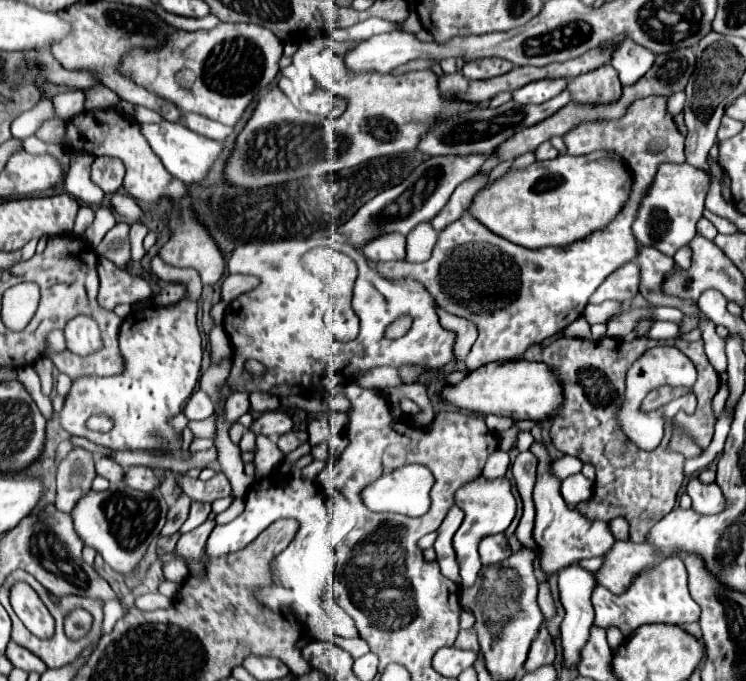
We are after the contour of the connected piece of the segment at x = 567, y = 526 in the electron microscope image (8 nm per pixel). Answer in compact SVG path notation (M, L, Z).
M534 442L530 450L538 458L538 480L536 480L536 488L534 488L536 522L534 522L532 536L534 536L534 542L538 546L540 566L546 572L546 576L552 576L554 572L558 572L570 564L576 564L584 558L594 558L594 556L602 556L602 554L610 552L610 548L614 546L616 540L610 532L608 522L588 520L578 510L570 510L560 494L560 482L548 470L552 458L548 456L546 448L542 444Z

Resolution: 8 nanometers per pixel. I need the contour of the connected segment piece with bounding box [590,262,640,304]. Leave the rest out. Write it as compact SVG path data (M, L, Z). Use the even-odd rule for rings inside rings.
M628 262L614 270L600 288L592 294L590 302L600 304L604 300L632 300L638 294L640 278L638 278L638 266L636 262Z

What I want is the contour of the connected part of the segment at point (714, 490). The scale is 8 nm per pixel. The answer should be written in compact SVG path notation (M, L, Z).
M692 476L686 486L686 494L692 498L692 510L698 514L718 514L724 510L724 496L718 484L702 484L698 476Z

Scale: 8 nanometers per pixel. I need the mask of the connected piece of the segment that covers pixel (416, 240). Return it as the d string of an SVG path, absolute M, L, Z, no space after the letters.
M422 222L422 224L414 226L406 238L408 238L406 262L426 262L432 254L438 232L432 228L430 222Z

